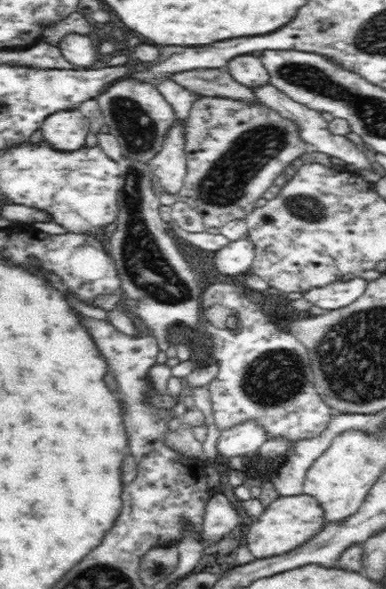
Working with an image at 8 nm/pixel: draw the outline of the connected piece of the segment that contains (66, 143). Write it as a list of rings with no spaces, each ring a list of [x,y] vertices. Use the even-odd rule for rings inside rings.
[[[79,109],[59,111],[50,116],[40,129],[44,142],[49,147],[67,154],[83,150],[87,135],[91,131],[89,119]]]

